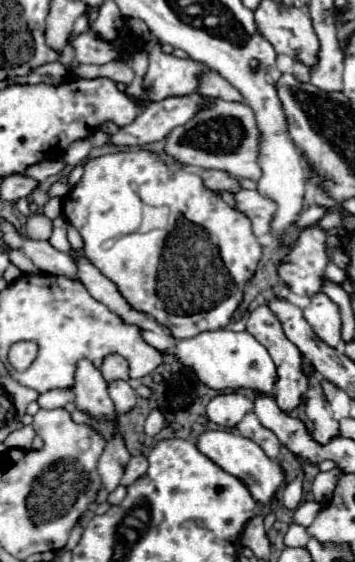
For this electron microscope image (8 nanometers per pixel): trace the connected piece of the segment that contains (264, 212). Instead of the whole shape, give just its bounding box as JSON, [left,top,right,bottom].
[234,190,276,236]

